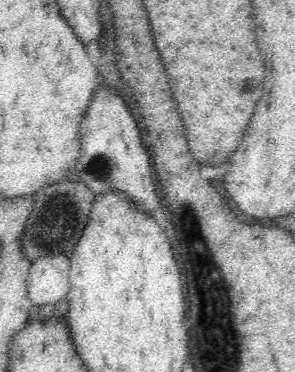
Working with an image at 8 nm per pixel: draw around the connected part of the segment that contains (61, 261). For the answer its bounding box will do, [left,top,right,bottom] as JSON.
[27,254,70,311]

